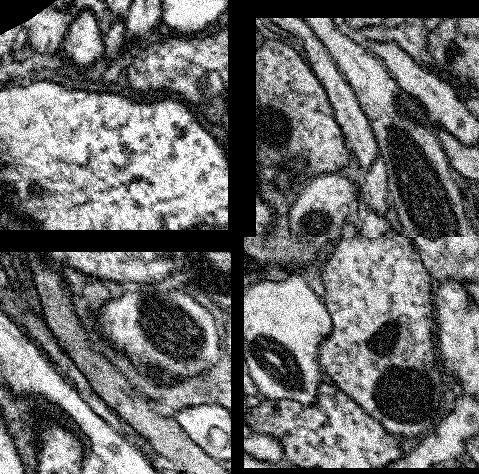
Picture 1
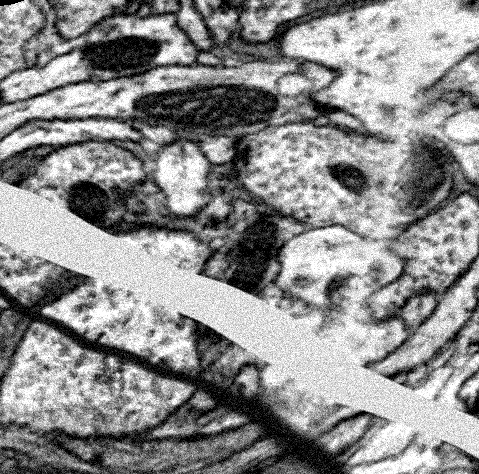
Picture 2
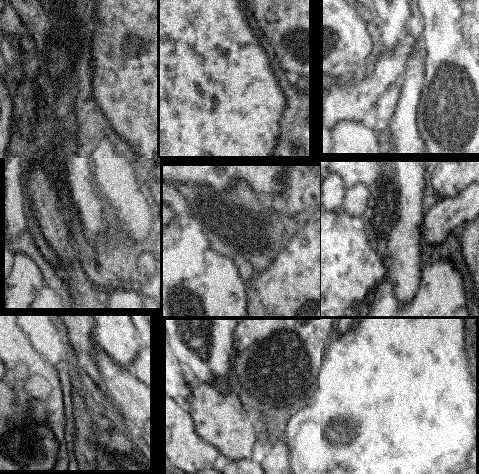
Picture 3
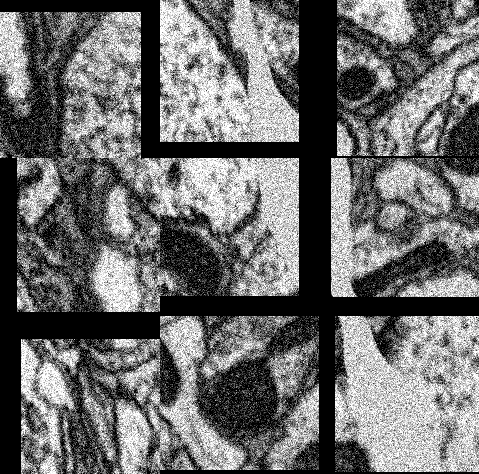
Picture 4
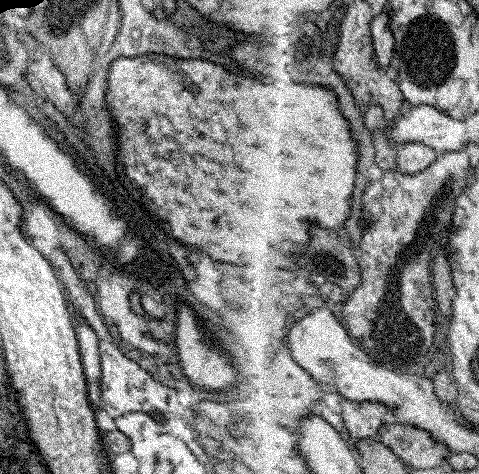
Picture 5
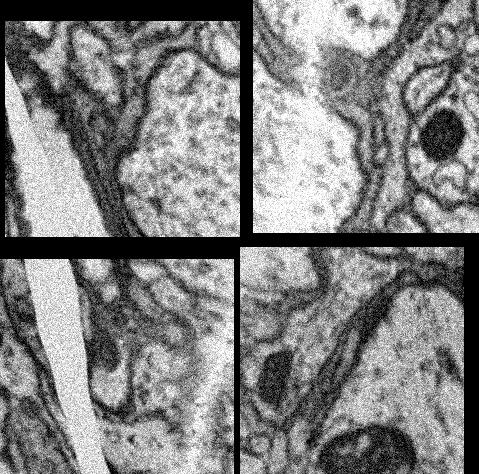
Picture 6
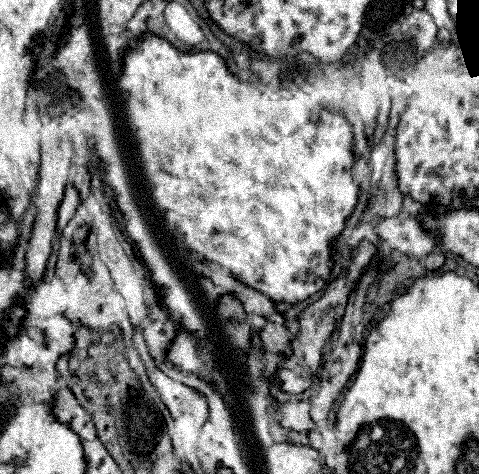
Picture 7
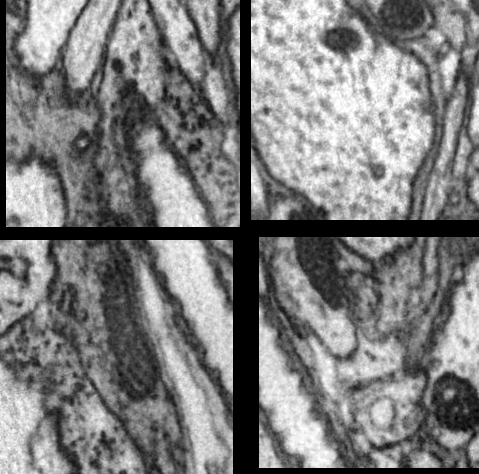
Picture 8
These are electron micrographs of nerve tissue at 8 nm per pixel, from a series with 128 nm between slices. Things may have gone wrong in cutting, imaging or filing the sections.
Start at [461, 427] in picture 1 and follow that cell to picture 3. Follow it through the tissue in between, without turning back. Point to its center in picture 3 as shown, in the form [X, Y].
[397, 384]

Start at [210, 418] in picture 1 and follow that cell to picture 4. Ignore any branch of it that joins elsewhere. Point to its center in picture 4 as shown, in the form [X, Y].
[135, 438]

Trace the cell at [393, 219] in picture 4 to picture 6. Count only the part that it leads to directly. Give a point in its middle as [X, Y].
[404, 226]

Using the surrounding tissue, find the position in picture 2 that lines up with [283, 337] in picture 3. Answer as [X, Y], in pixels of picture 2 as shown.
[372, 188]

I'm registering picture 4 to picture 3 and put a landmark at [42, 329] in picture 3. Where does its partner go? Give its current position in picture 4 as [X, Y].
[54, 399]

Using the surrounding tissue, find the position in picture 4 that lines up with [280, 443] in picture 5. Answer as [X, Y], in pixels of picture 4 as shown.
[123, 455]

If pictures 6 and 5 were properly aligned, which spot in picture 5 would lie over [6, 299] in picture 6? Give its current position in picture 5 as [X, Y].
[126, 325]

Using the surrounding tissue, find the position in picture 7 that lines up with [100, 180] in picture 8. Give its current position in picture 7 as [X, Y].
[90, 236]

